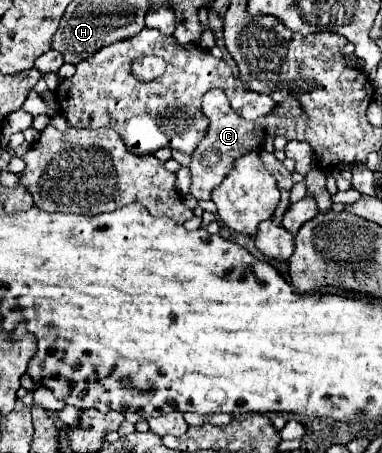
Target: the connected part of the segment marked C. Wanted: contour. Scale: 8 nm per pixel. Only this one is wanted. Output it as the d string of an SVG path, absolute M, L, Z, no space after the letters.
M218 88L206 92L202 96L202 114L208 120L208 130L204 134L204 138L198 142L198 146L192 152L192 164L190 164L190 172L192 172L192 184L190 184L190 194L196 200L210 200L210 194L216 186L220 186L220 182L228 176L228 172L234 168L234 162L238 158L242 158L248 152L254 152L256 148L262 148L262 142L266 138L266 118L262 116L258 120L244 120L242 116L238 116L230 104L228 98L224 96L224 92L220 92Z

